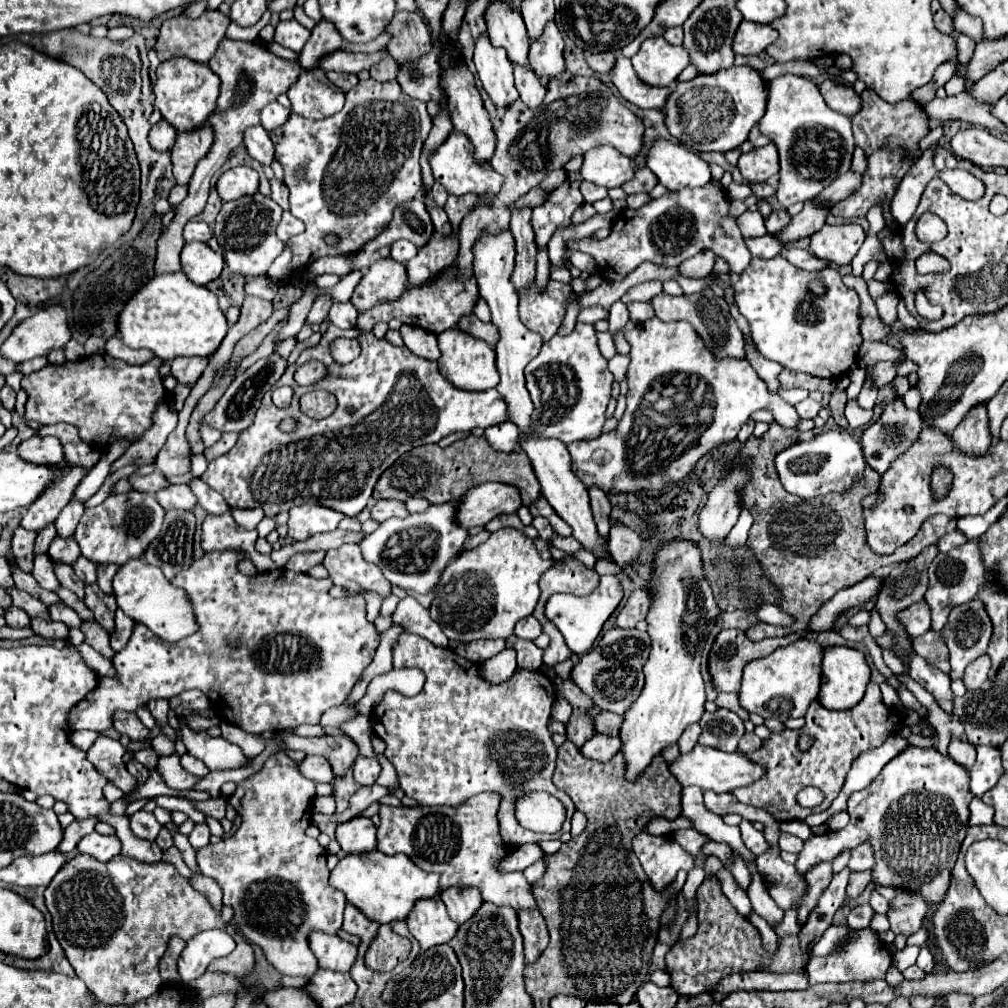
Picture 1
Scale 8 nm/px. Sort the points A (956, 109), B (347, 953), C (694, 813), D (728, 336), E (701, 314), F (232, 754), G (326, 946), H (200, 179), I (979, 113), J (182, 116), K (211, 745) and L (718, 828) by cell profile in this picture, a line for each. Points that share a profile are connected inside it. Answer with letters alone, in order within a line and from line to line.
A I
B G
C L
D E
F K
H
J

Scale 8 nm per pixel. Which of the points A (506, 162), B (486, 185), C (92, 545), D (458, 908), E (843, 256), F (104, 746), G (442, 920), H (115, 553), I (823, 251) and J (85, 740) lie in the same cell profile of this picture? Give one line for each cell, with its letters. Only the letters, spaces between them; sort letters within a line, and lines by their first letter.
A
B
C H
D
E I
F
G
J

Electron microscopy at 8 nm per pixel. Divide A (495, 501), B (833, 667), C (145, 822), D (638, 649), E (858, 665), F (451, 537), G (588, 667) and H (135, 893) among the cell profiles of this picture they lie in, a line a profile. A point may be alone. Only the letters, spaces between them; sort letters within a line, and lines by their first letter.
A
B E
C
D G
F
H

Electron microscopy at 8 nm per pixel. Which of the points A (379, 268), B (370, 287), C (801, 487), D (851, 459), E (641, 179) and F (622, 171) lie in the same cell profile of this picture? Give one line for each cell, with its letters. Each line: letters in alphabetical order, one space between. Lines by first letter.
A B
C D
E
F

